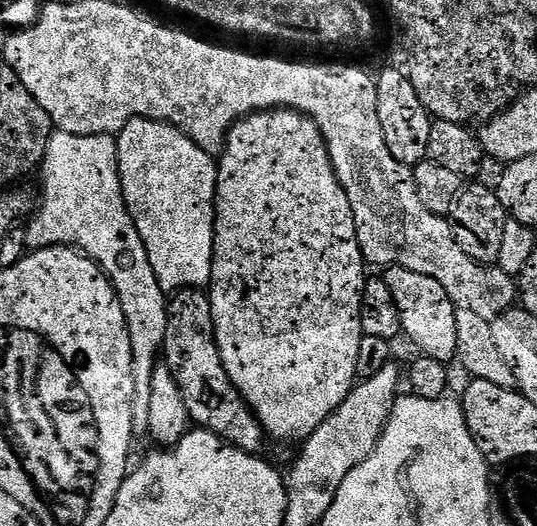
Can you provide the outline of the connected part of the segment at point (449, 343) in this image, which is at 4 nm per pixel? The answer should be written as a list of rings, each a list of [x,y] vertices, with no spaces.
[[[393,266],[385,269],[384,279],[388,290],[392,290],[392,298],[396,298],[396,310],[400,310],[402,336],[415,344],[417,351],[423,356],[450,362],[457,357],[456,350],[456,314],[452,298],[448,298],[448,290],[436,282],[436,278],[428,278],[428,274],[416,274],[416,270],[404,270]]]

